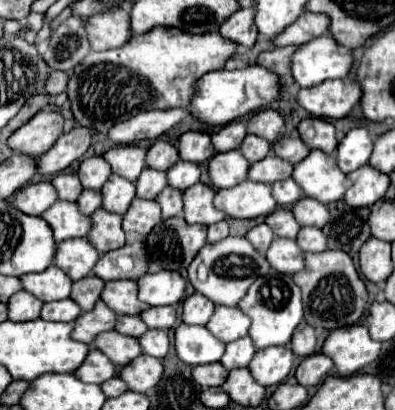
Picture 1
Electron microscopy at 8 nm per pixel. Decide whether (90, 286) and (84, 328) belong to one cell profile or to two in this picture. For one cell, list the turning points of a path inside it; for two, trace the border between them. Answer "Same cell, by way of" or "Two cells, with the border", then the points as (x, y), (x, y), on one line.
Two cells, with the border (82, 312), (92, 311), (95, 308), (97, 301), (99, 301), (99, 299), (101, 298)

